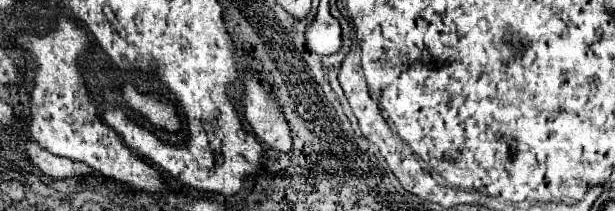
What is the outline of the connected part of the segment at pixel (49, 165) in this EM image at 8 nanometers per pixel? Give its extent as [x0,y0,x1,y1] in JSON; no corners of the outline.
[26,142,100,178]

